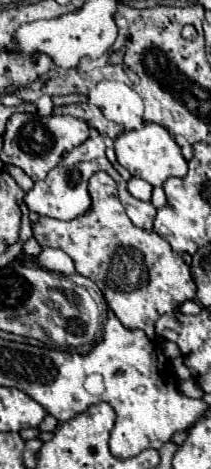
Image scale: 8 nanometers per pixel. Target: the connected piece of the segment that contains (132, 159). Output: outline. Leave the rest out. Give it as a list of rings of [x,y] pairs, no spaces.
[[[153,122],[145,124],[139,130],[119,134],[119,138],[115,138],[115,154],[117,154],[117,162],[123,168],[127,168],[131,176],[145,180],[151,186],[163,186],[167,178],[171,176],[183,178],[187,174],[187,160],[183,158],[181,148],[163,126]]]

